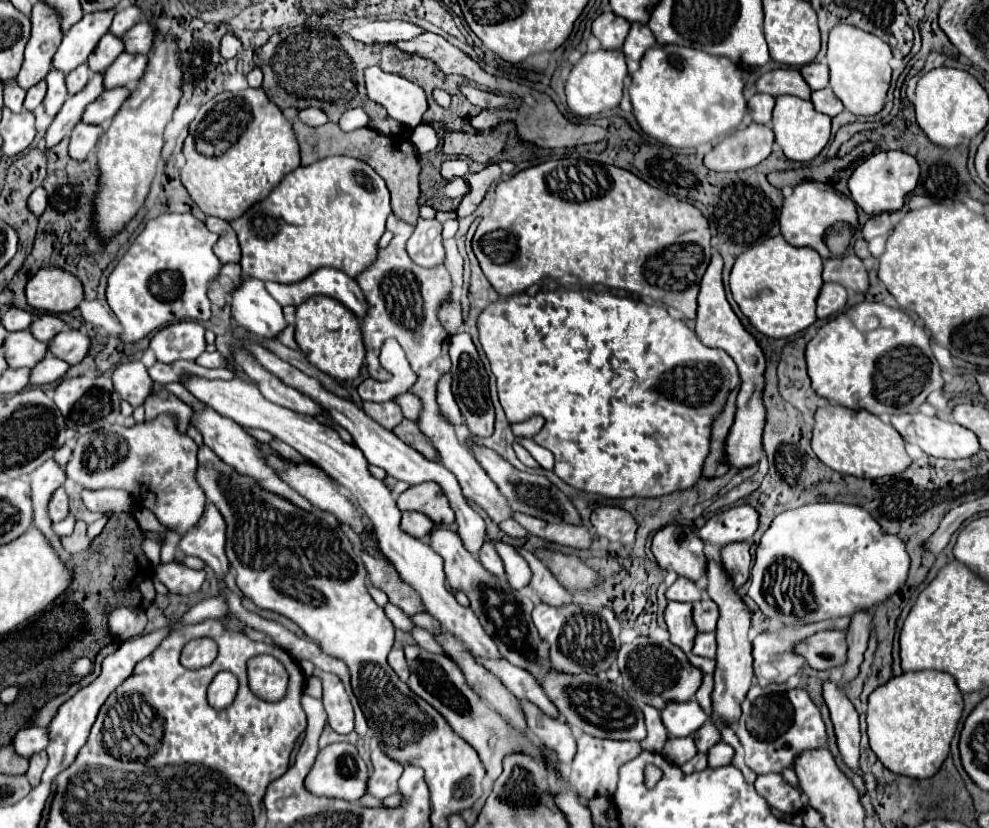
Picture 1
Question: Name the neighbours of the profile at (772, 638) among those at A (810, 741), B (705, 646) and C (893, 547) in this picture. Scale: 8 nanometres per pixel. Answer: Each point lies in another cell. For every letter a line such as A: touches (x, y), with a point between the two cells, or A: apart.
A: touches (769, 684)
B: apart
C: touches (821, 621)

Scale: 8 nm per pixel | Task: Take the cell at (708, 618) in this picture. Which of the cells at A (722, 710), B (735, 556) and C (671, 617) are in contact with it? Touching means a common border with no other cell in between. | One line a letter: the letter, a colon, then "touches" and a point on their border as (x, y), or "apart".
A: touches (719, 612)
B: apart
C: touches (692, 618)

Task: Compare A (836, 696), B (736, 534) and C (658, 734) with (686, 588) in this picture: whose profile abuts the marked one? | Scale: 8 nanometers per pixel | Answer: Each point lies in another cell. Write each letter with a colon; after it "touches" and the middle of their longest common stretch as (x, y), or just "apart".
A: apart
B: apart
C: apart

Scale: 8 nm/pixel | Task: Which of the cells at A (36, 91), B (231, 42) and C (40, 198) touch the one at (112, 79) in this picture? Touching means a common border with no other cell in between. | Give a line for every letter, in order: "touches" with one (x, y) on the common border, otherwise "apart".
A: apart
B: apart
C: apart

